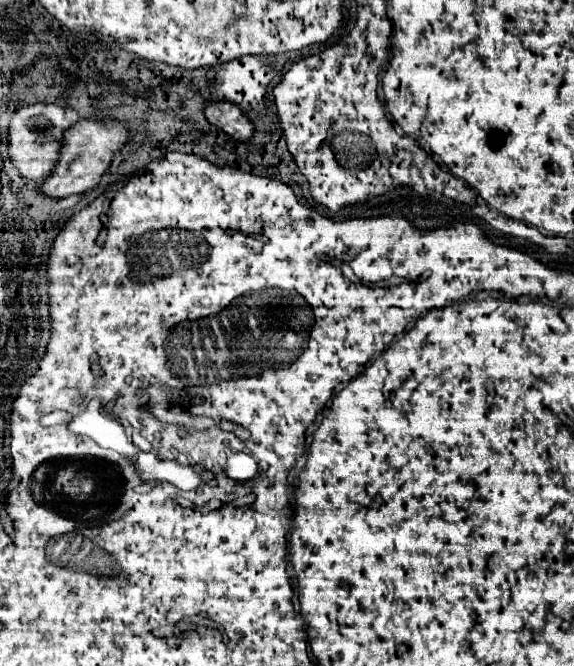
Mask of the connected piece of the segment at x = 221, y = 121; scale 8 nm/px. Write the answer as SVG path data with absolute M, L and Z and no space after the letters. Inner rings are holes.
M219 101L211 103L205 109L205 117L219 129L223 129L227 135L231 135L237 141L247 141L253 137L255 127L253 121L233 103L229 101Z

